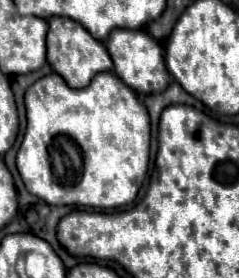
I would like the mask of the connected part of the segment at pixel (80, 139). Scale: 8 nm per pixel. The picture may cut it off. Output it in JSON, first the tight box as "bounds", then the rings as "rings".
{"bounds":[16,73,150,209],"rings":[[[50,73],[26,91],[28,127],[18,149],[16,165],[26,189],[48,205],[80,205],[114,209],[136,199],[148,171],[150,117],[138,95],[114,73],[98,73],[84,89],[70,89],[64,79]]]}

